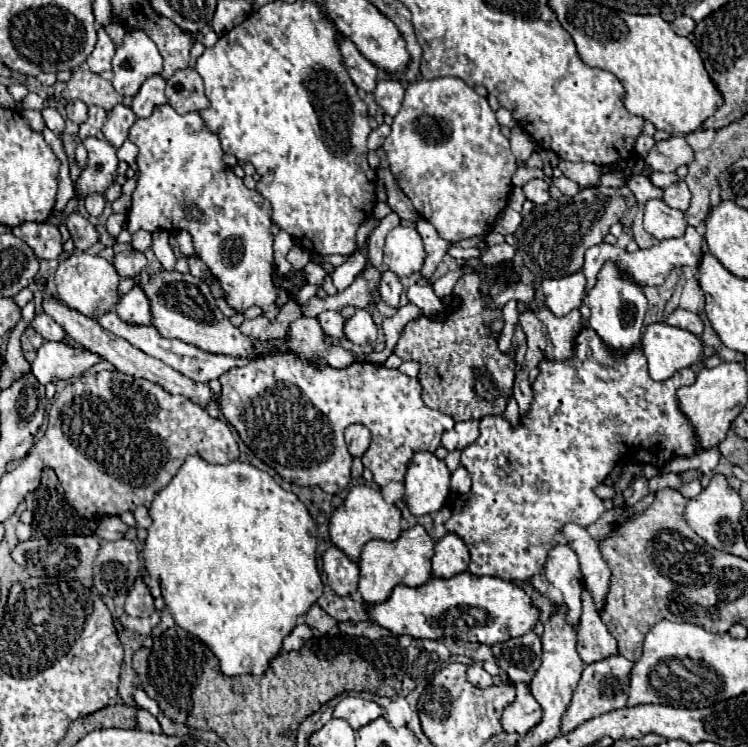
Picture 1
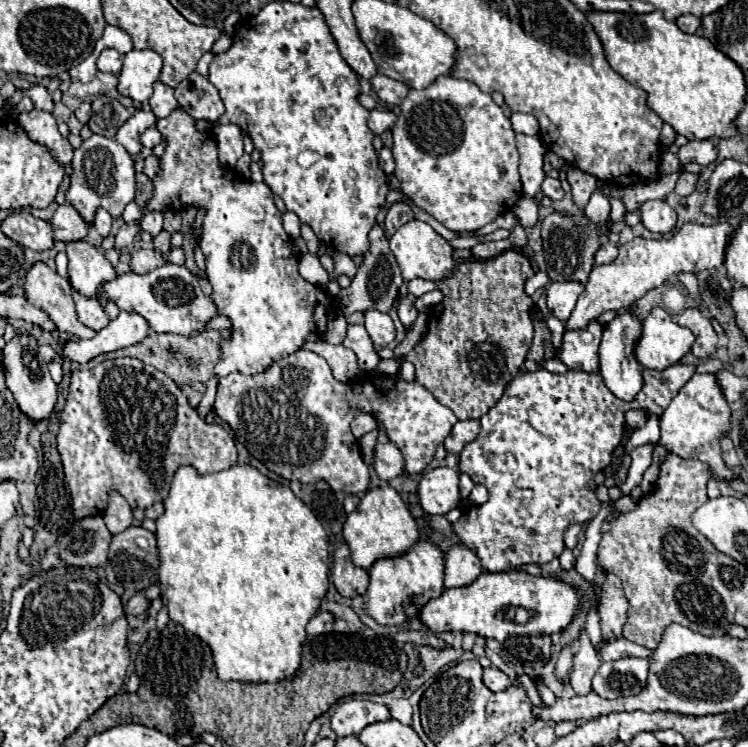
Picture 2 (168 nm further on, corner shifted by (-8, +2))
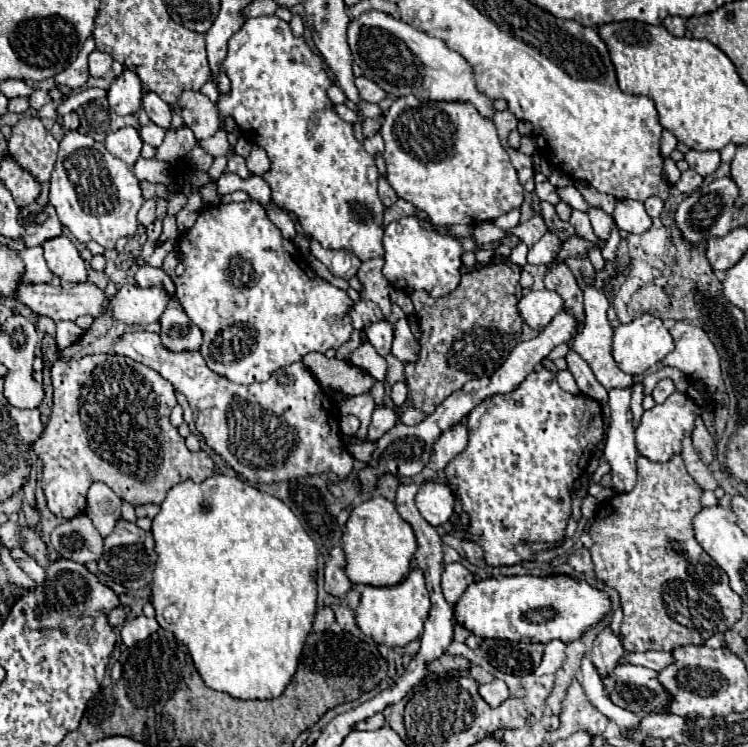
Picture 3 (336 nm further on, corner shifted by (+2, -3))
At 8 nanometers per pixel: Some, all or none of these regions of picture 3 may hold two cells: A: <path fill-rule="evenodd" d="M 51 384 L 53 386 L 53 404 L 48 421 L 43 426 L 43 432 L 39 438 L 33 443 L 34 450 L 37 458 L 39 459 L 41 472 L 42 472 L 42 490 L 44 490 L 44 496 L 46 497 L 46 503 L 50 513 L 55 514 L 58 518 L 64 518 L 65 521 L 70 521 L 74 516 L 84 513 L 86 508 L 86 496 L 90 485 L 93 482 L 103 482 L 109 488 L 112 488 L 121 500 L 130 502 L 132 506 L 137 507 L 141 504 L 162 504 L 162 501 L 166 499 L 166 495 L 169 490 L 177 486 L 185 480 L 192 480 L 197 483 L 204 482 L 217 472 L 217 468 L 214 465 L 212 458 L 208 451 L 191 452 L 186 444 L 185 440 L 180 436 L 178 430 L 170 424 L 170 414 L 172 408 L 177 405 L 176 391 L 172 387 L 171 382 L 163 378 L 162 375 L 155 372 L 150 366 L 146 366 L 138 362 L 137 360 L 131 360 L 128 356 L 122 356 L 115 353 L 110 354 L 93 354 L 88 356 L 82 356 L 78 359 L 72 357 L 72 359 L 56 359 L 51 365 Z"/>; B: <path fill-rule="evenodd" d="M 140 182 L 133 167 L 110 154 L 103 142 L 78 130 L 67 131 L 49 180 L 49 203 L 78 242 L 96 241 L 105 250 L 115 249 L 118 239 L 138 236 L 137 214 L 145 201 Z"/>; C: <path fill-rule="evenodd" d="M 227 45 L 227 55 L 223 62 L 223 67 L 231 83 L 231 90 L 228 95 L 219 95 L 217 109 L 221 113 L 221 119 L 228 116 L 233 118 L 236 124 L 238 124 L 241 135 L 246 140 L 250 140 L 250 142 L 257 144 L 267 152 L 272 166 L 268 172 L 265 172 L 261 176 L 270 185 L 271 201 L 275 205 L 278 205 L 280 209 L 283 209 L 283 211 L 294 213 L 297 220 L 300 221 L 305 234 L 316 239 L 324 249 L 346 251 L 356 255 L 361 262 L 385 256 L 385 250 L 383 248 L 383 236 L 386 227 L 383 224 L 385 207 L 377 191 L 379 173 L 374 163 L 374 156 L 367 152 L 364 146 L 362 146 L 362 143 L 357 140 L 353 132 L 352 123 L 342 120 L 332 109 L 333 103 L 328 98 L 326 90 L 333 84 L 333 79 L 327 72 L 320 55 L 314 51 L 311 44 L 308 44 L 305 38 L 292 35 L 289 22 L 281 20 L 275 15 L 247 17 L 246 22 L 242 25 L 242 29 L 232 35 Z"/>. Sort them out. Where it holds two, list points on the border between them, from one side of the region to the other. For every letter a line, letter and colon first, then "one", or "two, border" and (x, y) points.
A: one
B: one
C: one

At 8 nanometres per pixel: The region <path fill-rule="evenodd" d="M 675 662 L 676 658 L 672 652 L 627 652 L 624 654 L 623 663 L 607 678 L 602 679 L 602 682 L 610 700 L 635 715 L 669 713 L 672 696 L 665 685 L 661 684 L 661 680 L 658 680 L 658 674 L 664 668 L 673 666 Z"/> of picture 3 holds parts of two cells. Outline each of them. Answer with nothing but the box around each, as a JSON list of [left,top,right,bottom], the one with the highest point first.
[[623,650,676,672],[602,663,672,715]]

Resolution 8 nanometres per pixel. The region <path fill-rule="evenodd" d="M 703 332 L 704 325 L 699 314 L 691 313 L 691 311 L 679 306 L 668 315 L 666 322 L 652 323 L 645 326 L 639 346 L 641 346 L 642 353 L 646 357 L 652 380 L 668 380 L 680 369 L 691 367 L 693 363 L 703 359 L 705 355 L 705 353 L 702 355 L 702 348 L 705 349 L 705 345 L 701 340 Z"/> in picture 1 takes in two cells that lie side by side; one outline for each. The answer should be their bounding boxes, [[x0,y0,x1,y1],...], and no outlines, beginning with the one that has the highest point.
[[666,306,704,338],[639,322,705,381]]

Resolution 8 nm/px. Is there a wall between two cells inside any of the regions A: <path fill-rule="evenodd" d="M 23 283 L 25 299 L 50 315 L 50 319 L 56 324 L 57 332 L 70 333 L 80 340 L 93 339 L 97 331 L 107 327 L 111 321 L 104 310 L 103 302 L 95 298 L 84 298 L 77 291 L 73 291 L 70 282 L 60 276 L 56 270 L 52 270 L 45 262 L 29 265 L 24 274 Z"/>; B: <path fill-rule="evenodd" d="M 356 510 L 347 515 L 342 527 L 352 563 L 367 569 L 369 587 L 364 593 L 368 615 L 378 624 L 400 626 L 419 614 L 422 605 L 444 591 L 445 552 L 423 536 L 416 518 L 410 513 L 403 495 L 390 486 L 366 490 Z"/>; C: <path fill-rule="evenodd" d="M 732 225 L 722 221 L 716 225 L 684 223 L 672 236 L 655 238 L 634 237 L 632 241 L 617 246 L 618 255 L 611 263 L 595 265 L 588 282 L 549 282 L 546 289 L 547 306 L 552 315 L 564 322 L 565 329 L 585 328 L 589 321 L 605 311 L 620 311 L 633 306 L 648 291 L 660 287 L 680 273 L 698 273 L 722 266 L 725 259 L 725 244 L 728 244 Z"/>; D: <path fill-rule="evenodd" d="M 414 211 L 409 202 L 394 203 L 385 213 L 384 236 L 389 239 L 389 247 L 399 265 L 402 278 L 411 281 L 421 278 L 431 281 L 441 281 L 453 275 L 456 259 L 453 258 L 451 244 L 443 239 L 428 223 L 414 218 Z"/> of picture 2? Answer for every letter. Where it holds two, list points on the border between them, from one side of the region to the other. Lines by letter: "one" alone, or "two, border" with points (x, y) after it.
A: two, border (73, 291), (72, 297), (77, 317), (96, 332)
B: two, border (423, 536), (419, 537), (405, 551), (399, 554), (382, 555), (368, 570)
C: two, border (585, 284), (571, 313), (564, 322)
D: two, border (414, 218), (404, 223), (389, 240)

